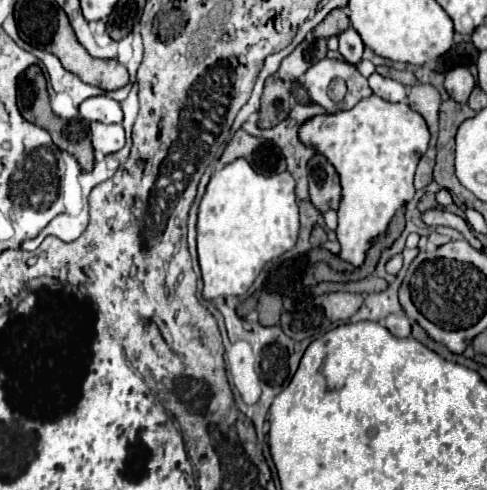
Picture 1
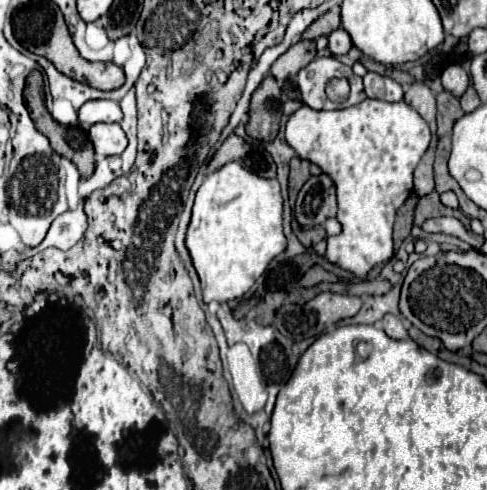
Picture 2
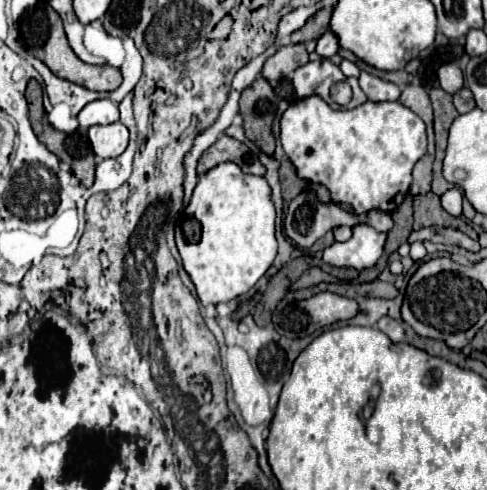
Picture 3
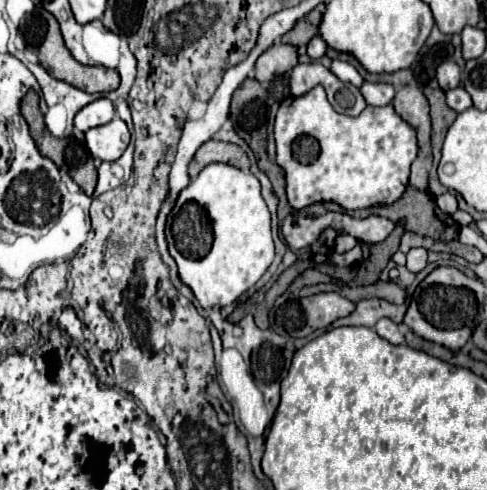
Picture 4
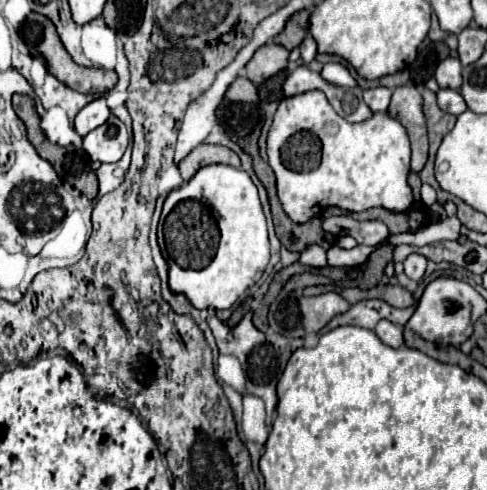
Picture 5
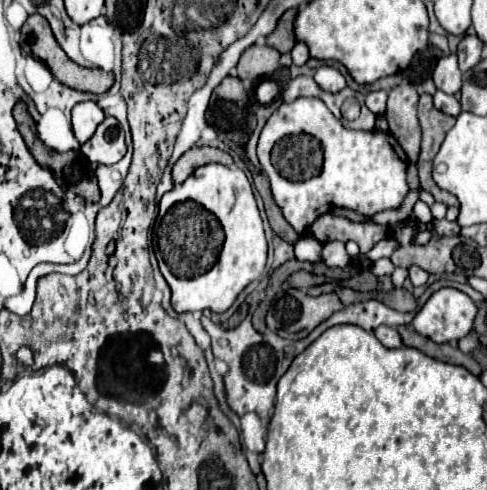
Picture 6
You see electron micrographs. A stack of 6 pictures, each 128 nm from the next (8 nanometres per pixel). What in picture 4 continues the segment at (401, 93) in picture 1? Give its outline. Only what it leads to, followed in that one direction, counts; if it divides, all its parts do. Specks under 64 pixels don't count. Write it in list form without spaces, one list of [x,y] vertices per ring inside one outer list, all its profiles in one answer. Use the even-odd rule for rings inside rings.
[[[364,82],[362,84],[362,96],[370,106],[388,106],[394,98],[394,88],[390,84],[372,84]]]

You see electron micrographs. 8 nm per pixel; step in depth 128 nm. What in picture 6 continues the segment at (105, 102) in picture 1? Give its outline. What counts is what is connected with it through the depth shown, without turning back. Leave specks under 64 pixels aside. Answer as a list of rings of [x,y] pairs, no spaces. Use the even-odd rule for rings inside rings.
[[[80,102],[72,108],[72,130],[80,144],[92,138],[96,126],[104,120],[104,114],[96,102]]]

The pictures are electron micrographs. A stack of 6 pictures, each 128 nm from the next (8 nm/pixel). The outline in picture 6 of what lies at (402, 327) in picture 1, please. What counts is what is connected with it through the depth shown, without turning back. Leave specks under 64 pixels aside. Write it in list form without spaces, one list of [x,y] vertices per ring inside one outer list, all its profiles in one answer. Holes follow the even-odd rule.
[[[380,326],[380,328],[374,330],[374,336],[376,336],[386,348],[400,348],[400,346],[402,346],[402,340],[400,340],[400,334],[396,332],[396,328]]]

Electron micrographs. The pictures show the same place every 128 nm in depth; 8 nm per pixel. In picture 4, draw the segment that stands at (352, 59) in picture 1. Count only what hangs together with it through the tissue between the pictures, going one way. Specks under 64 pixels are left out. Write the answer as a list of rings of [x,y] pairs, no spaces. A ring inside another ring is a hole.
[[[314,36],[314,38],[308,42],[308,48],[306,48],[306,52],[308,52],[308,56],[310,56],[312,60],[322,58],[322,56],[326,54],[326,50],[328,50],[328,46],[326,46],[326,42],[324,42],[320,36]]]

